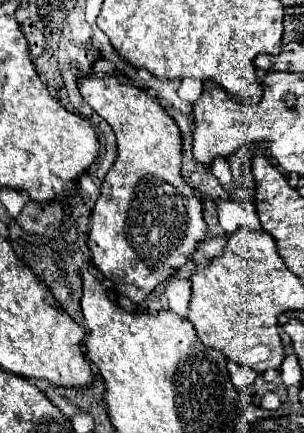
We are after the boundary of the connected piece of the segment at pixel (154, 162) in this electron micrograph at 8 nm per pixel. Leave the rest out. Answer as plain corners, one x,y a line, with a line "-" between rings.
87,75
79,83
79,89
93,111
113,127
119,151
113,169
103,179
101,195
95,201
87,245
95,267
115,285
117,293
139,305
157,285
163,285
179,267
189,263
197,245
205,239
207,225
203,221
201,199
193,195
193,189
181,177
181,133
157,99
135,85
123,85
115,75
105,75
103,79

